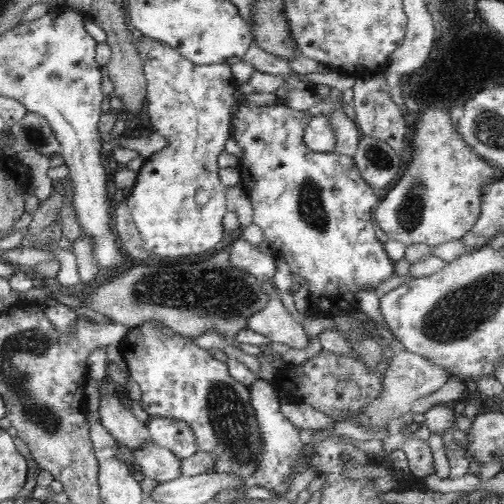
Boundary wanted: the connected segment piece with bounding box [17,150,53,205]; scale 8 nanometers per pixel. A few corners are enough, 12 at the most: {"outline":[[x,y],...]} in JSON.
{"outline":[[36,150],[17,152],[28,166],[39,205],[49,198],[52,179],[50,158]]}

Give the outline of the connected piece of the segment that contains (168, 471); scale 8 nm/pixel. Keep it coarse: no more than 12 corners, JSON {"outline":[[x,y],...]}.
{"outline":[[154,442],[138,449],[141,472],[158,483],[182,476],[182,460]]}

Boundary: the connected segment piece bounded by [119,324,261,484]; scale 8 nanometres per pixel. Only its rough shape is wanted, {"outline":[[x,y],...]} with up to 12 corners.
{"outline":[[157,324],[119,347],[150,416],[187,422],[209,472],[259,466],[249,388]]}

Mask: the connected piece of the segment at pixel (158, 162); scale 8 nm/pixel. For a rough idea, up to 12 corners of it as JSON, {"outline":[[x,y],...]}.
{"outline":[[135,40],[153,131],[126,205],[149,253],[221,246],[231,65]]}

